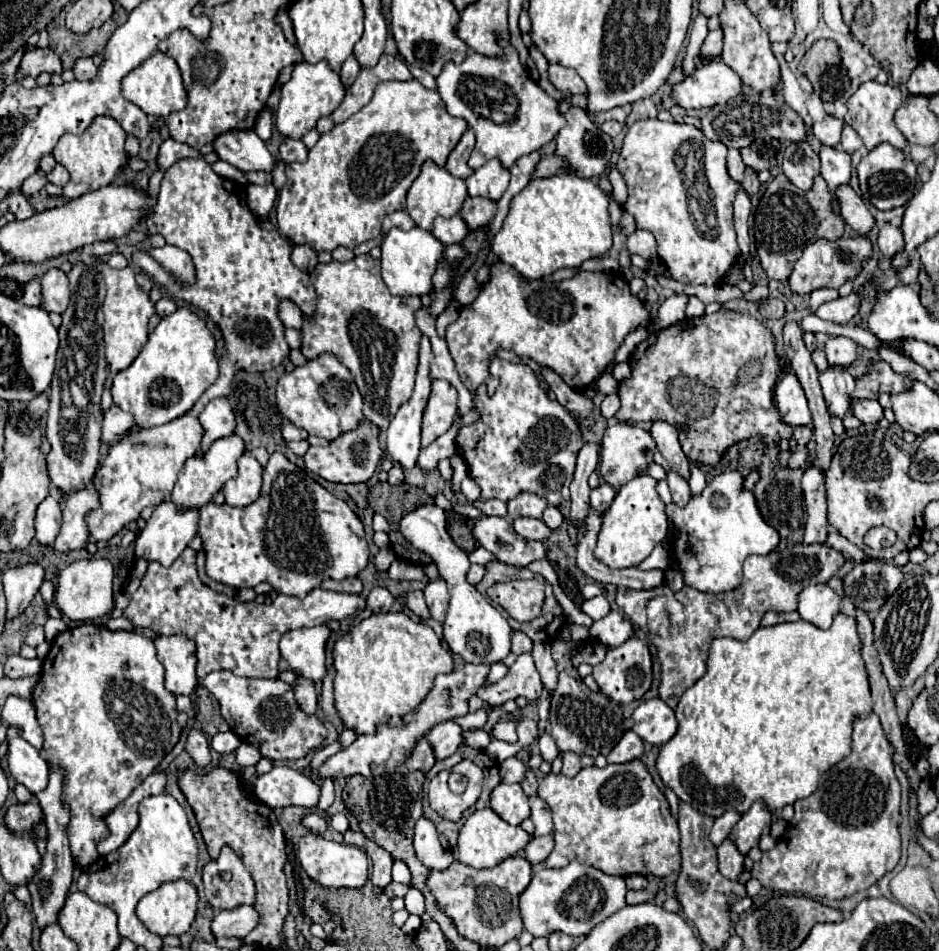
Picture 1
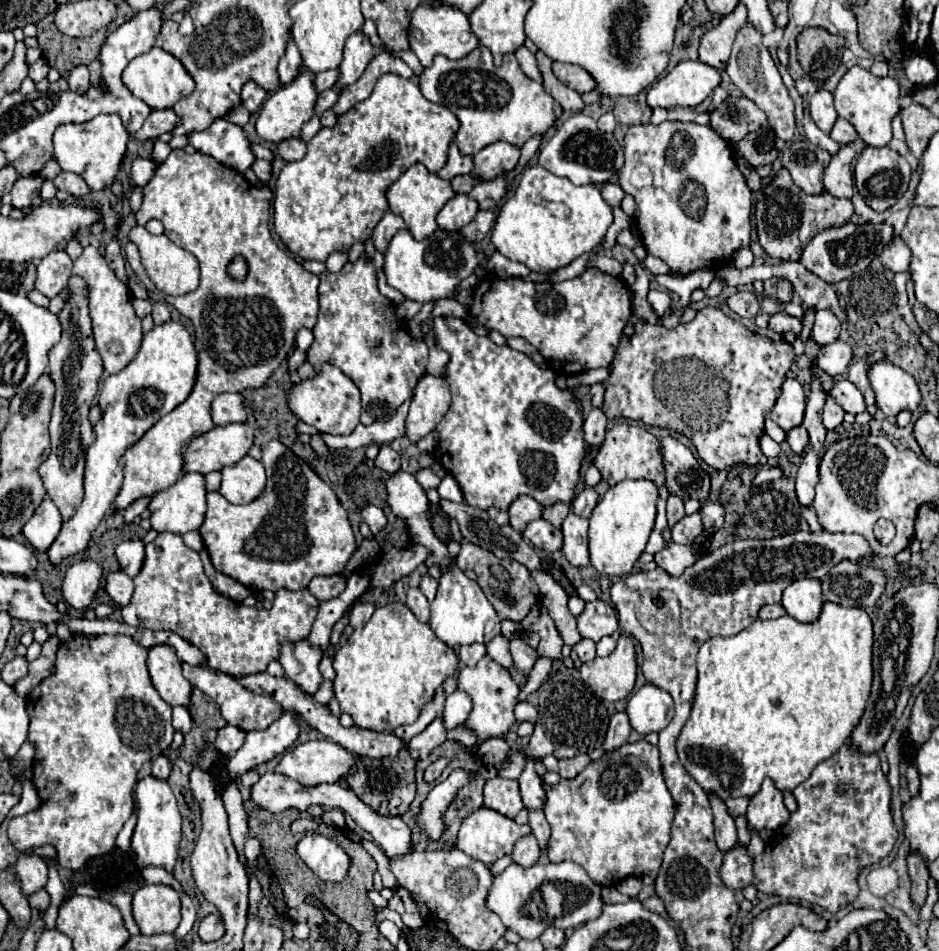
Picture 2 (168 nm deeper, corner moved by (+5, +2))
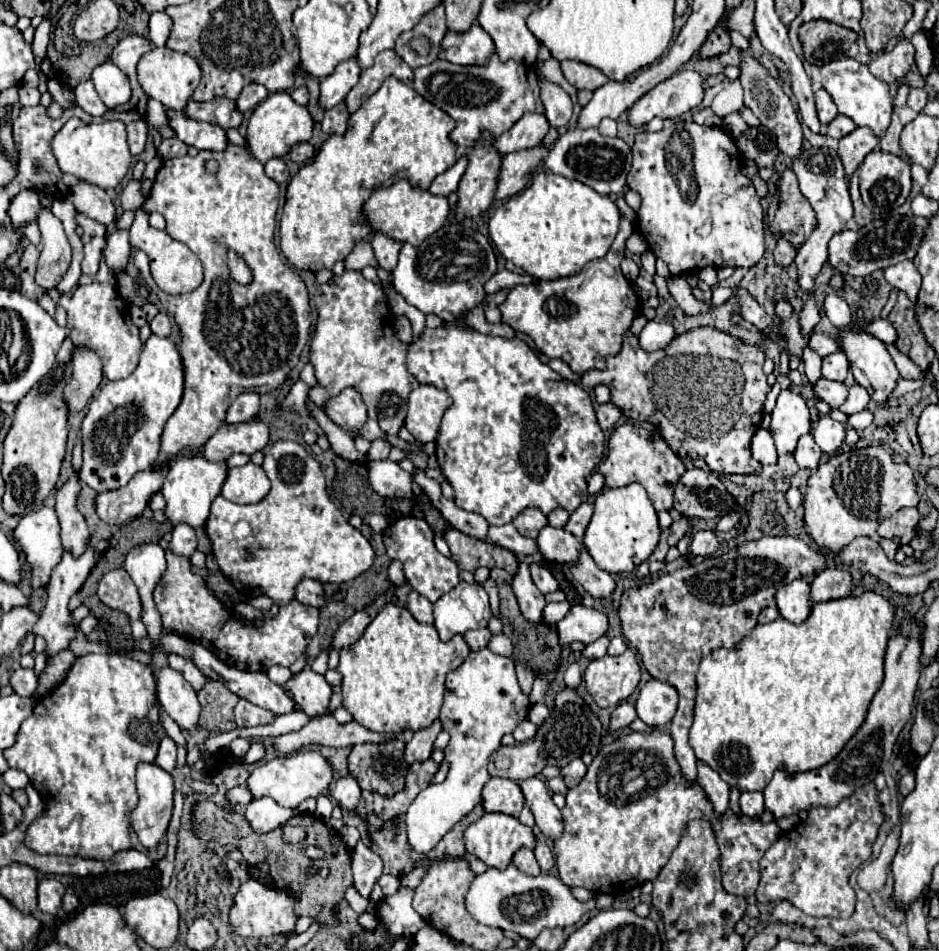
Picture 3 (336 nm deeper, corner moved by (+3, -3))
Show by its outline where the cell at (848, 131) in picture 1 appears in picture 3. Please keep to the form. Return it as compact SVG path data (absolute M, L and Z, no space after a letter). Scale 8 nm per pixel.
M836 115L836 117L824 127L824 133L826 133L828 137L832 137L832 139L840 139L840 137L852 133L854 129L856 129L856 125L854 125L854 121L852 121L850 117L846 117L846 115Z

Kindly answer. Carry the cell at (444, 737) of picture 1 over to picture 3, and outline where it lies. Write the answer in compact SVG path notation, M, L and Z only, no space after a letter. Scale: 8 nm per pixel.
M434 721L424 731L416 731L414 737L406 743L406 749L404 749L406 763L416 763L416 761L422 763L422 761L426 761L432 755L432 745L434 745L434 739L436 739L436 735L440 731L442 731L440 721Z

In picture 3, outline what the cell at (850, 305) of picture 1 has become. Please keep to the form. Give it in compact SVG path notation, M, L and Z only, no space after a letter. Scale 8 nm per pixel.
M814 333L808 341L808 347L812 347L812 351L816 351L820 357L826 357L840 349L830 335L822 335L822 333Z

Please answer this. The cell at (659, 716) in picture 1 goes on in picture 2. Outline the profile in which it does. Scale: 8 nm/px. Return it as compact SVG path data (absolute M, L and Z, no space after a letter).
M644 684L626 706L632 728L646 736L650 732L662 732L674 716L674 702L668 692L660 690L654 684Z

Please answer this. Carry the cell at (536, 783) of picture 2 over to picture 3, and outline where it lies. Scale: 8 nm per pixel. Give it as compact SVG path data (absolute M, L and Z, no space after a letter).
M540 777L524 779L520 783L520 787L524 791L526 805L532 809L532 813L536 817L538 829L542 831L542 835L556 841L560 837L560 833L564 831L564 823L562 823L560 809L552 803L552 791Z

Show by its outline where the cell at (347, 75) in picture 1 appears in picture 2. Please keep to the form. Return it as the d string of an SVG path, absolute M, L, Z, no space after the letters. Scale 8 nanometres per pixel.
M334 68L334 70L326 70L326 72L320 72L316 74L316 88L322 92L322 90L330 90L334 88L334 84L338 82L338 76L340 76L340 70Z

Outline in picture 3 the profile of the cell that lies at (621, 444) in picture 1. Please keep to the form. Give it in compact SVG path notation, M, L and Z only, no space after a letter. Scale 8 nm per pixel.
M634 423L618 425L612 431L608 439L608 457L604 459L602 465L598 465L598 471L604 475L606 487L624 487L630 483L640 483L646 489L656 511L672 509L674 487L676 481L680 481L684 469L686 467L680 461L680 457L672 453L672 449L666 445L666 441L658 431Z

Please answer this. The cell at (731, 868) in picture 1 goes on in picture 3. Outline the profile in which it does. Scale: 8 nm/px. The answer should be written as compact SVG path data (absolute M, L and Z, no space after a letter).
M698 761L698 783L704 787L708 799L714 805L714 811L722 815L728 809L728 793L730 793L728 783L722 781L722 777L714 769L708 769L704 761Z

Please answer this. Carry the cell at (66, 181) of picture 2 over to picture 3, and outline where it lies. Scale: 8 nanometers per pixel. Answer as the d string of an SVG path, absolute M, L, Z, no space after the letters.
M86 181L78 183L76 187L70 189L68 199L76 207L76 211L84 213L90 219L100 221L102 225L110 225L116 219L116 209L110 195L92 183Z

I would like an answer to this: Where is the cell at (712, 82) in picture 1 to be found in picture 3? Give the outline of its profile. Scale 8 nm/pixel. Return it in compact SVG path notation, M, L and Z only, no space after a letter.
M678 71L654 89L644 93L628 111L628 123L640 127L650 123L654 117L674 119L702 103L704 87L702 77L696 71Z

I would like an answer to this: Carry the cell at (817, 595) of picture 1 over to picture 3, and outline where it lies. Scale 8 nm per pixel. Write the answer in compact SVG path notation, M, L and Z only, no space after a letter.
M796 579L776 591L776 605L784 619L792 623L804 623L810 615L810 585L804 579Z

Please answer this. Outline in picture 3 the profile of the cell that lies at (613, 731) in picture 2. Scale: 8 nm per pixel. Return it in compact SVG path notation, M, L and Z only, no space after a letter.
M620 703L610 719L610 729L620 729L620 727L628 727L632 721L636 719L636 709L634 703Z

